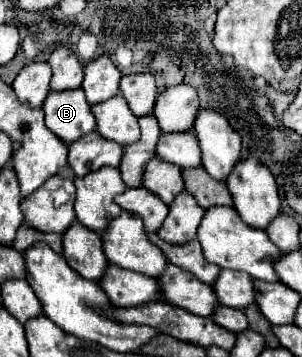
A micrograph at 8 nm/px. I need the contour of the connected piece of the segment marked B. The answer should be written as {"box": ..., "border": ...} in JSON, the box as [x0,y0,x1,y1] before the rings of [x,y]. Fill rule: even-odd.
{"box":[43,88,95,144],"border":[[[81,88],[63,92],[51,90],[49,96],[45,98],[43,112],[45,126],[67,144],[95,130],[95,116]]]}

